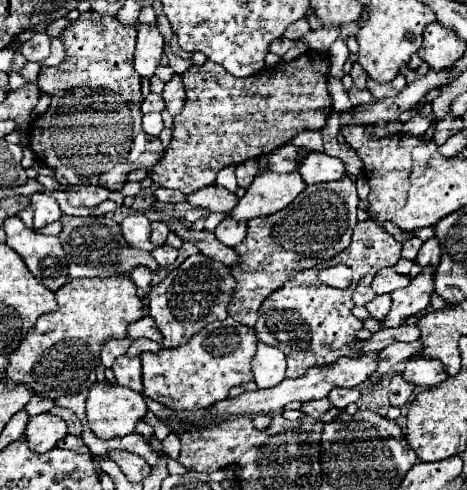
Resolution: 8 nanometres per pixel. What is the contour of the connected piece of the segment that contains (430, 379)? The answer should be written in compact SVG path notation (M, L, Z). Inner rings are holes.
M413 355L415 359L409 359L405 363L405 369L401 373L401 377L413 385L421 385L421 387L433 387L443 383L449 375L445 371L445 367L441 363L437 363L437 359L427 359L425 355Z

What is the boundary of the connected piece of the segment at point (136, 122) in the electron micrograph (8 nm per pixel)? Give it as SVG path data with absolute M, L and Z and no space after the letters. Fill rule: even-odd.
M95 11L81 13L79 19L67 25L59 39L65 45L65 59L57 67L45 67L39 73L37 85L49 93L51 105L49 109L39 115L31 123L31 149L35 157L53 169L53 177L61 185L75 185L75 183L89 183L101 185L109 191L121 191L127 183L127 175L141 167L151 167L163 157L163 143L157 137L147 135L141 129L141 77L135 75L133 69L133 51L135 51L135 37L137 29L133 25L123 25L115 15L99 15ZM73 125L113 125L113 145L97 145L97 153L91 153L89 145L81 143L81 137L69 129L71 137L51 137L51 129L67 129Z

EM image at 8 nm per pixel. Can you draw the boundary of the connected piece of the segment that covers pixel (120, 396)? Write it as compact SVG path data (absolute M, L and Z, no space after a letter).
M95 383L95 387L91 387L89 395L87 395L87 423L89 429L99 437L99 439L113 439L113 437L125 437L129 433L135 431L137 421L141 421L147 413L147 405L145 405L145 397L141 393L131 391L129 387L119 387L117 383Z

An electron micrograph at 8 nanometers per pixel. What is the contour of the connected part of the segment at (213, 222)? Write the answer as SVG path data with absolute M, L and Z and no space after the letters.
M231 211L228 212L210 212L208 217L206 218L205 222L204 222L204 229L206 231L211 231L212 233L214 233L215 231L215 227L217 227L217 225L229 214L231 213Z

